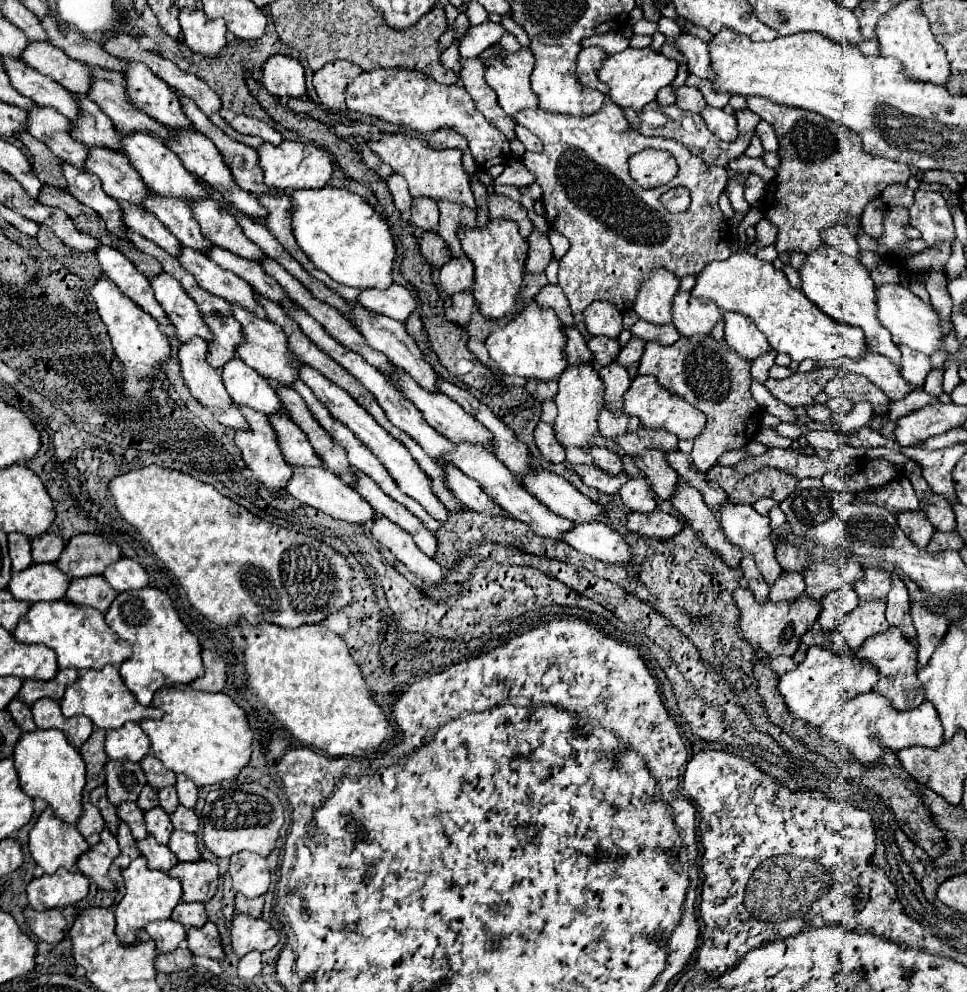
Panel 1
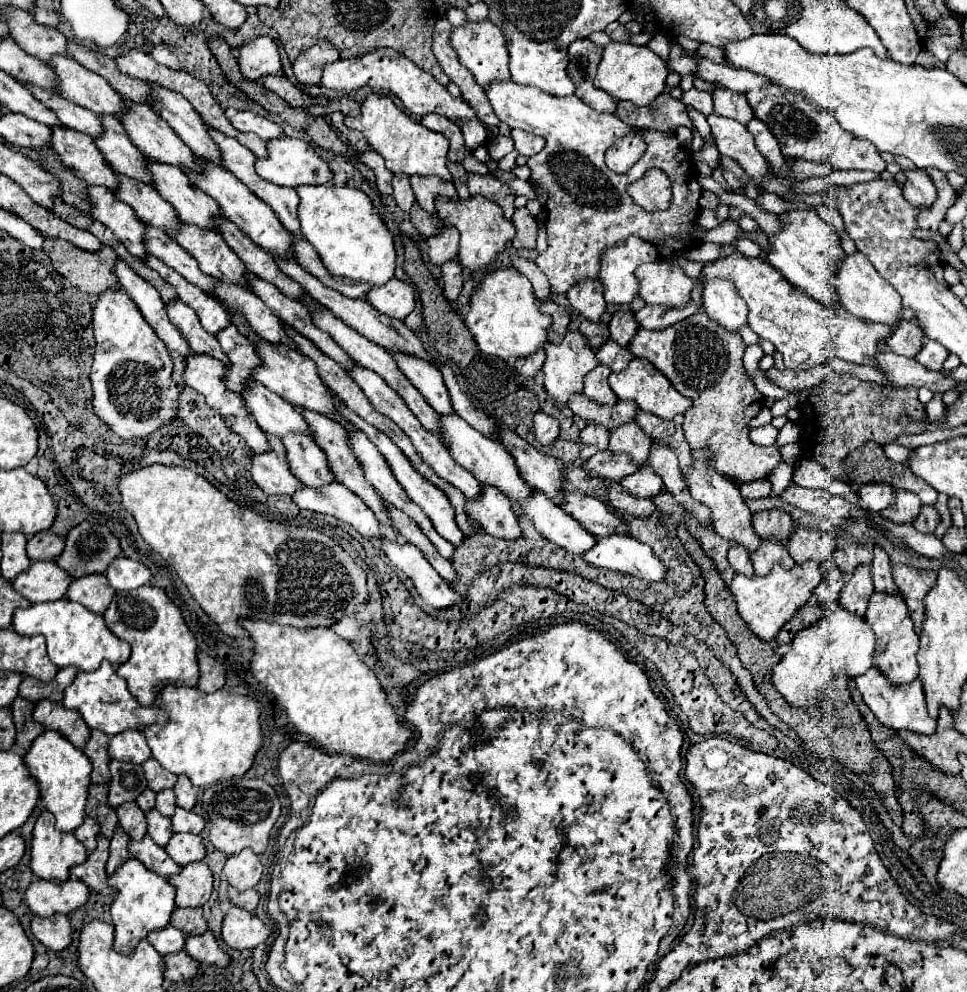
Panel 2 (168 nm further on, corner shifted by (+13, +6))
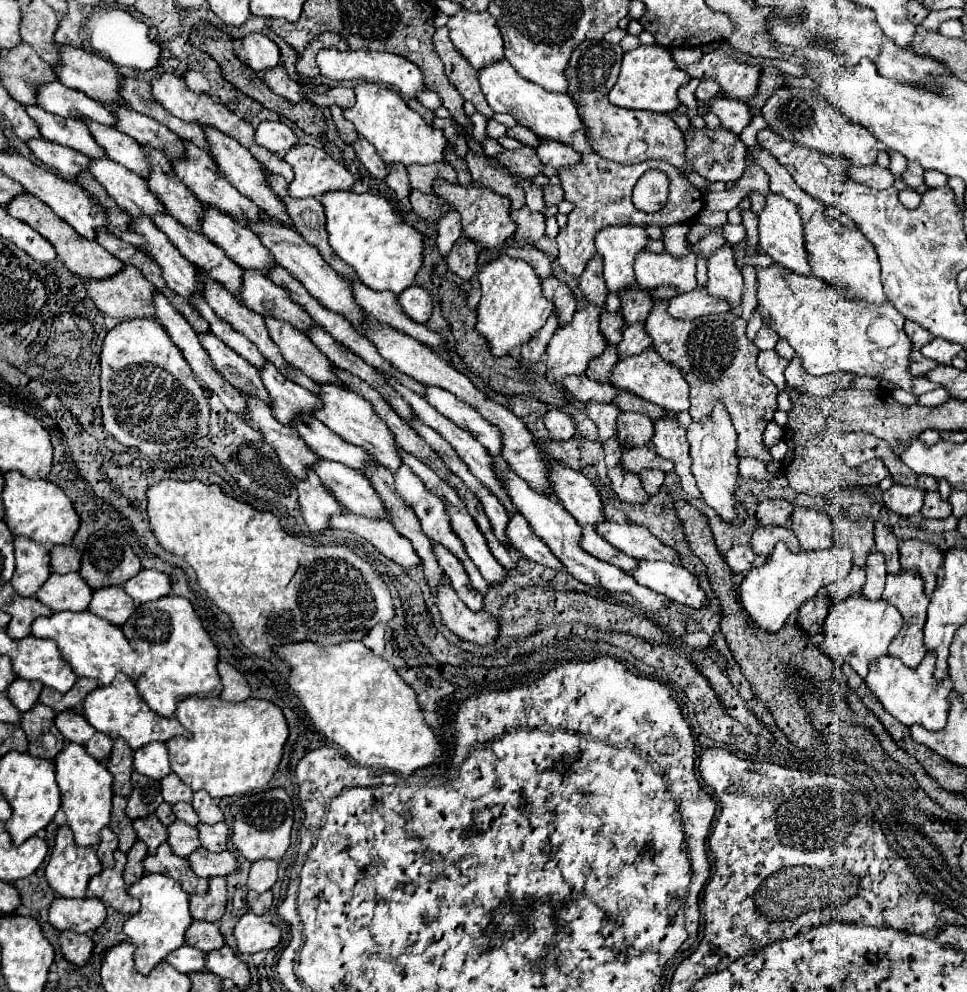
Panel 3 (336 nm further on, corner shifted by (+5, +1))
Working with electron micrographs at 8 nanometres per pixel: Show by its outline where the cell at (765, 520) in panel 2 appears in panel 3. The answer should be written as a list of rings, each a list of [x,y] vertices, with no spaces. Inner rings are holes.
[[[763,499],[757,503],[757,521],[759,525],[789,525],[793,505],[787,499]]]

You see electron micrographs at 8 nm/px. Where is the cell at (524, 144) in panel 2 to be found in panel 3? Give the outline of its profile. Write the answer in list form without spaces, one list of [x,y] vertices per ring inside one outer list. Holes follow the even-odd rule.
[[[541,141],[537,147],[537,155],[543,165],[561,169],[561,167],[573,167],[575,163],[581,161],[581,153],[575,151],[573,147],[559,143],[559,141]]]

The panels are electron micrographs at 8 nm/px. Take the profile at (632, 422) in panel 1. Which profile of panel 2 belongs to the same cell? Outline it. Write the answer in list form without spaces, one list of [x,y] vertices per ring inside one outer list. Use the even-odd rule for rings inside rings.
[[[597,366],[595,370],[591,370],[585,378],[585,388],[583,388],[583,394],[593,400],[595,404],[601,404],[601,406],[615,406],[617,404],[617,396],[613,394],[613,390],[609,388],[609,378],[611,370],[609,366]]]

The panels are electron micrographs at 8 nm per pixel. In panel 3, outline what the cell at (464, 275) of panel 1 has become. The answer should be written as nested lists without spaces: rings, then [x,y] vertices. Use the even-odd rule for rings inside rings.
[[[449,211],[445,213],[439,221],[437,221],[437,249],[443,257],[449,255],[453,243],[457,237],[461,237],[461,217],[457,215],[457,211]]]

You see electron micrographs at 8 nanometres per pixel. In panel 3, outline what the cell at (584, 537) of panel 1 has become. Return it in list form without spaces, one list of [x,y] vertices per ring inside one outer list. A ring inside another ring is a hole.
[[[639,563],[641,567],[637,567],[637,575],[633,575],[633,579],[643,587],[691,609],[707,607],[709,599],[705,591],[699,587],[695,575],[685,567],[673,567],[673,563]]]

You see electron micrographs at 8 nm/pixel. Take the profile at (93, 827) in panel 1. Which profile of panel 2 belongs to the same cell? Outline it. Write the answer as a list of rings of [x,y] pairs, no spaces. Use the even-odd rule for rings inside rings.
[[[85,816],[83,824],[81,824],[73,834],[75,834],[75,838],[77,838],[77,840],[81,840],[81,842],[83,842],[83,846],[91,852],[91,850],[95,848],[95,836],[99,834],[99,824],[97,824],[97,820],[93,820],[93,818]]]

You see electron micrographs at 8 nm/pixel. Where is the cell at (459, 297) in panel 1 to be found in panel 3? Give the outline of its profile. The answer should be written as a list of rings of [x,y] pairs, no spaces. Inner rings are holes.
[[[461,235],[455,241],[455,245],[445,261],[453,273],[457,273],[461,279],[469,281],[477,271],[477,243],[473,239]]]

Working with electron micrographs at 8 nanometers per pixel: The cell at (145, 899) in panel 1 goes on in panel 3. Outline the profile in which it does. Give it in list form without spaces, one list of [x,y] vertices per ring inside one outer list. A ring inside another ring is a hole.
[[[143,875],[129,887],[129,895],[141,901],[141,911],[125,921],[125,935],[135,945],[135,963],[143,975],[165,961],[165,957],[185,943],[185,931],[193,923],[189,913],[189,895],[181,889],[181,883],[165,875]]]

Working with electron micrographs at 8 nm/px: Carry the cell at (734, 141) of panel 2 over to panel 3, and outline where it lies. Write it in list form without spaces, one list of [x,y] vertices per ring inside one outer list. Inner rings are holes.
[[[761,147],[757,149],[755,163],[761,165],[767,171],[767,175],[771,177],[771,191],[791,199],[799,207],[799,215],[801,215],[803,227],[805,227],[803,235],[805,235],[805,249],[809,255],[811,273],[815,277],[827,281],[829,285],[843,287],[849,297],[865,299],[869,303],[885,303],[887,299],[883,297],[883,287],[881,287],[881,279],[879,279],[879,259],[877,259],[875,247],[869,243],[869,239],[859,229],[849,229],[839,219],[829,219],[825,215],[823,203],[819,203],[811,195],[807,195],[803,189],[799,189],[797,183],[793,181],[793,177],[789,175],[789,171],[785,167],[781,167],[777,163],[777,159],[773,159],[765,149],[761,149]]]

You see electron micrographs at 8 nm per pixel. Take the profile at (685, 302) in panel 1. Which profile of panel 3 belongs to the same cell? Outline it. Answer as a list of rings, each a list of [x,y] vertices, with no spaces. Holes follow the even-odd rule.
[[[639,251],[635,259],[635,279],[643,289],[657,289],[661,285],[675,285],[679,293],[693,291],[697,287],[695,281],[695,255],[689,253],[685,257],[675,257],[667,251]]]

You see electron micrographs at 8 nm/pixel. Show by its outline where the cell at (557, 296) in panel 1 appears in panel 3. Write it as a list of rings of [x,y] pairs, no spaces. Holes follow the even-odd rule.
[[[507,245],[503,249],[509,257],[517,257],[517,259],[523,259],[527,261],[529,265],[533,265],[533,269],[537,271],[537,275],[543,279],[543,277],[549,277],[551,275],[551,261],[547,259],[547,255],[543,251],[539,251],[537,247],[533,245]]]

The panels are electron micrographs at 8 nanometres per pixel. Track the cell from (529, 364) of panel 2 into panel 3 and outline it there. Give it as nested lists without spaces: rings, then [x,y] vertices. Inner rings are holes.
[[[553,309],[553,313],[549,315],[547,323],[535,333],[535,337],[533,337],[531,341],[527,341],[527,343],[521,345],[521,357],[523,357],[525,361],[539,361],[539,359],[543,357],[545,347],[547,347],[553,331],[555,331],[557,327],[559,327],[559,319],[557,319],[557,311]]]

